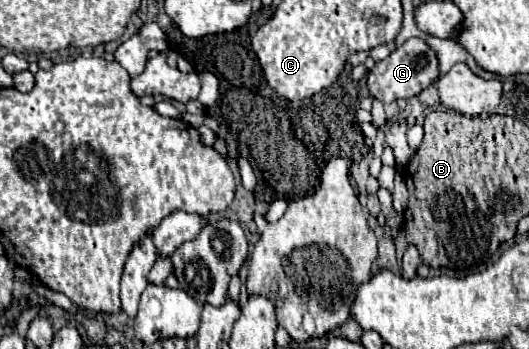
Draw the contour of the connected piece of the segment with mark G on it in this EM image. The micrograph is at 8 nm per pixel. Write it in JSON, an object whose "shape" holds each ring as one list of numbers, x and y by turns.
{"shape":[[408,39,402,47,394,49,384,61,376,63,368,73,368,91,374,99,382,103,392,103,398,99,416,97,438,77,438,59,434,51,422,39]]}

